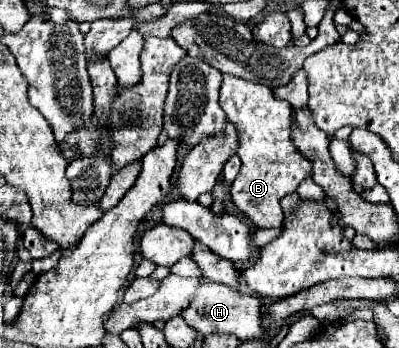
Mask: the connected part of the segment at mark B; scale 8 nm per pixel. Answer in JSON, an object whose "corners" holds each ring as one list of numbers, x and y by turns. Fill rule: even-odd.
{"corners":[[223,75,219,103,227,113,229,123,237,129,239,141,237,155,241,159,241,169,231,183,231,201,255,227,281,227,281,199,295,193,301,181,313,177,311,161,299,153,291,139,293,107,287,101,277,99,269,87,231,75]]}

